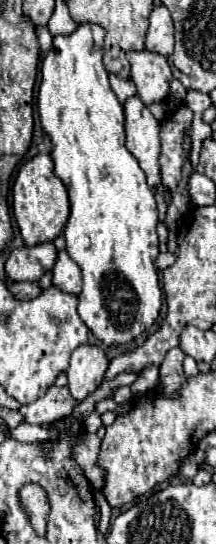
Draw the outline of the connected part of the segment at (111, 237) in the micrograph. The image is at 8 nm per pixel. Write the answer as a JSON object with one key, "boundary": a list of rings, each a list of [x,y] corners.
{"boundary":[[[81,24],[81,26],[77,26],[77,30],[71,36],[55,36],[53,38],[53,48],[49,50],[49,54],[45,56],[43,66],[41,66],[41,86],[39,86],[37,108],[39,108],[39,116],[41,116],[41,126],[43,126],[45,134],[55,144],[53,152],[51,152],[51,158],[55,162],[55,174],[61,178],[61,182],[65,184],[65,188],[69,192],[71,214],[69,214],[69,220],[67,220],[63,236],[67,240],[67,254],[79,264],[79,268],[83,272],[83,290],[79,294],[79,308],[77,308],[77,312],[79,312],[81,320],[87,324],[87,328],[95,334],[95,338],[101,344],[117,348],[117,346],[131,346],[143,332],[147,332],[159,320],[163,294],[161,294],[161,286],[159,286],[159,274],[157,274],[157,268],[155,268],[155,258],[159,256],[157,232],[155,232],[157,222],[159,222],[159,218],[157,218],[157,204],[155,204],[153,190],[145,182],[143,170],[139,168],[139,164],[133,158],[133,154],[125,148],[125,130],[123,130],[125,114],[123,114],[123,106],[119,104],[117,96],[113,94],[113,90],[109,86],[109,74],[107,74],[107,70],[105,70],[105,66],[101,62],[101,58],[103,58],[103,36],[105,36],[105,30],[101,26]]]}

